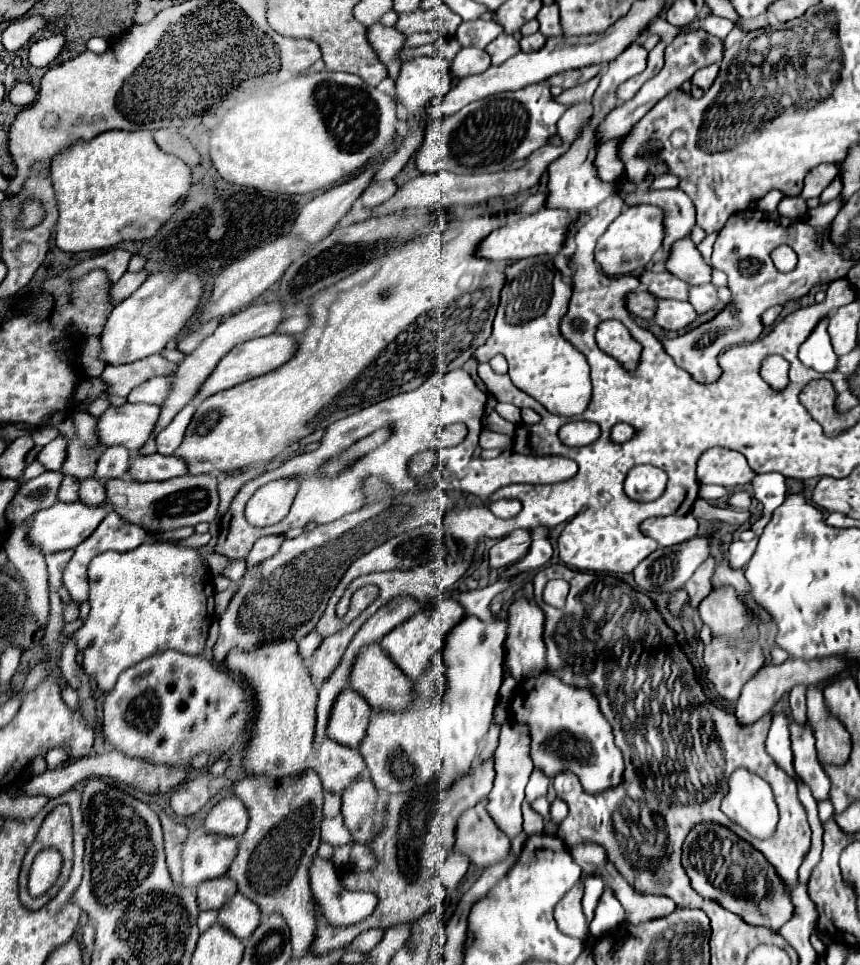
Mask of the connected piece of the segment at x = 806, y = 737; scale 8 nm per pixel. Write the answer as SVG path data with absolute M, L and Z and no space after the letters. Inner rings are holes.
M790 725L790 735L792 735L792 751L794 751L794 769L798 777L804 779L804 783L810 787L814 799L828 799L828 789L830 789L830 779L822 765L816 759L814 751L814 735L810 727L794 727Z

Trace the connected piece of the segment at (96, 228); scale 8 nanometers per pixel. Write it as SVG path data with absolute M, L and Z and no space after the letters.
M106 131L90 141L74 141L66 151L54 155L50 173L60 207L56 245L66 253L102 251L120 241L144 241L154 237L158 227L180 207L190 189L190 167L176 155L158 149L150 131Z

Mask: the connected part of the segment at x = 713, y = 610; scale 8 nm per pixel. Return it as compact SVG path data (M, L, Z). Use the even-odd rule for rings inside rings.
M718 589L712 591L698 607L704 625L712 629L716 635L736 635L742 627L748 625L744 607L736 599L734 589Z

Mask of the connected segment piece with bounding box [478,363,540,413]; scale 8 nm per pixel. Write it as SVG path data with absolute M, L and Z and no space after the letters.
M480 363L478 375L480 375L482 381L486 383L486 387L494 393L494 397L496 397L498 402L530 407L530 409L534 409L534 411L538 413L540 403L538 403L536 399L532 399L528 393L520 391L520 389L510 381L510 375L500 375L500 373L496 373L488 363Z

